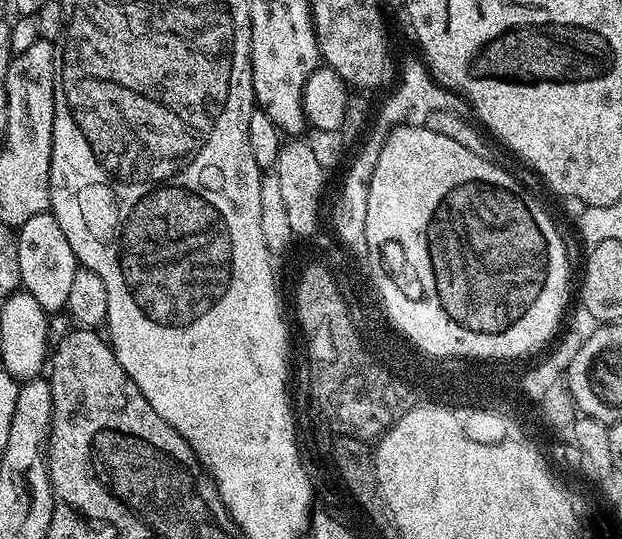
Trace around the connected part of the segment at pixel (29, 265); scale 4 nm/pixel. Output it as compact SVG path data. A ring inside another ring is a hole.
M50 213L30 217L16 231L18 241L18 265L22 268L20 282L23 290L44 311L63 312L68 305L70 289L77 269L76 254L66 241L66 233L58 229L58 221Z

